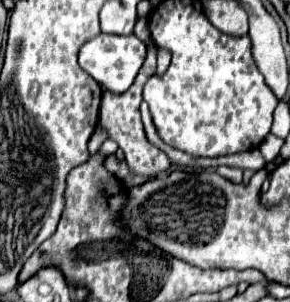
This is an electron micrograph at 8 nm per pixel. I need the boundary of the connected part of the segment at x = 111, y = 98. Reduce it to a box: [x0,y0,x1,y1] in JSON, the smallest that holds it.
[100,45,170,177]

